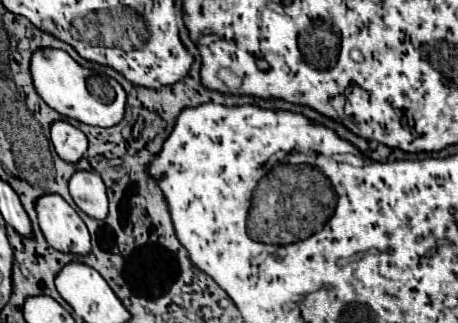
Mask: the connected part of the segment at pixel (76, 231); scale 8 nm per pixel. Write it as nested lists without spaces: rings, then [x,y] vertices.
[[[42,195],[36,199],[36,215],[50,247],[78,255],[90,251],[90,233],[84,221],[60,195]]]

